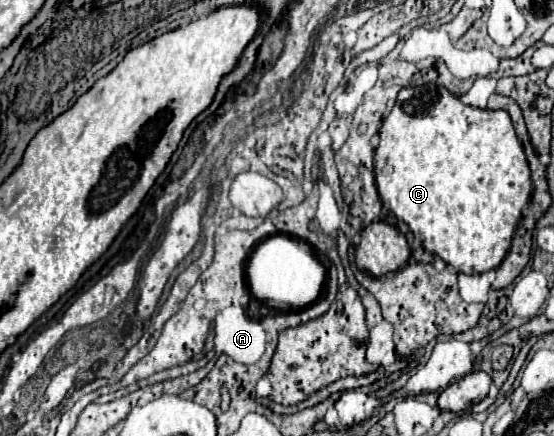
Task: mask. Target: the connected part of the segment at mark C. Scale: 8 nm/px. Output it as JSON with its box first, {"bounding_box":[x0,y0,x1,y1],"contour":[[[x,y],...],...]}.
{"bounding_box":[375,84,533,274],"contour":[[[427,84],[427,86],[417,86],[417,88],[403,88],[399,92],[399,96],[397,96],[397,102],[395,102],[393,110],[383,120],[379,138],[381,140],[379,140],[379,146],[375,150],[375,160],[377,160],[375,162],[375,182],[377,182],[377,190],[379,190],[379,196],[381,196],[381,202],[399,220],[403,220],[411,228],[411,232],[415,236],[421,238],[423,246],[429,252],[437,254],[441,260],[445,260],[457,272],[461,272],[461,274],[481,274],[481,272],[487,272],[487,270],[495,270],[501,264],[501,260],[505,258],[507,250],[511,248],[513,232],[515,232],[515,228],[517,228],[517,224],[521,220],[523,208],[529,204],[529,196],[531,196],[531,190],[533,190],[527,156],[523,152],[523,144],[515,136],[509,112],[505,112],[505,110],[481,110],[481,108],[465,106],[447,88],[437,86],[437,84]]]}

